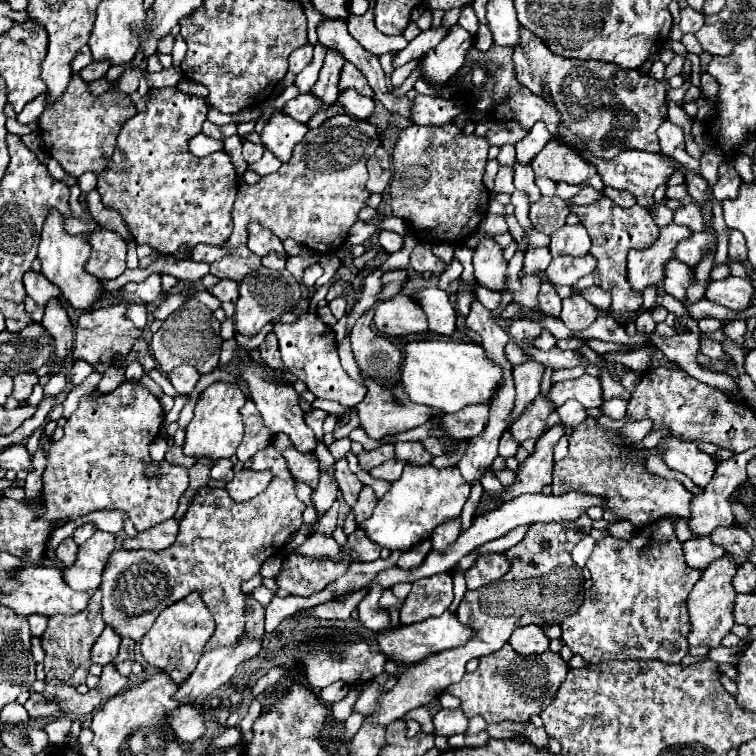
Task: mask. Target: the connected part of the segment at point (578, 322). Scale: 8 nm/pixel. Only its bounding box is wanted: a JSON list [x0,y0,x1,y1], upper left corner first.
[560,294,596,330]

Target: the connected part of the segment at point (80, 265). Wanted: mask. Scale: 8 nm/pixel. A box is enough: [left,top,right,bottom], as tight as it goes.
[38,210,104,310]

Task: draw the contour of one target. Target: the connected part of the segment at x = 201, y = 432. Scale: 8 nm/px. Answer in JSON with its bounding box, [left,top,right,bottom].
[184,382,246,462]

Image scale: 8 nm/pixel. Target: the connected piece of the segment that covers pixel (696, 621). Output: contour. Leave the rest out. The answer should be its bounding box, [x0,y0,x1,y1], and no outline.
[688,556,738,648]

